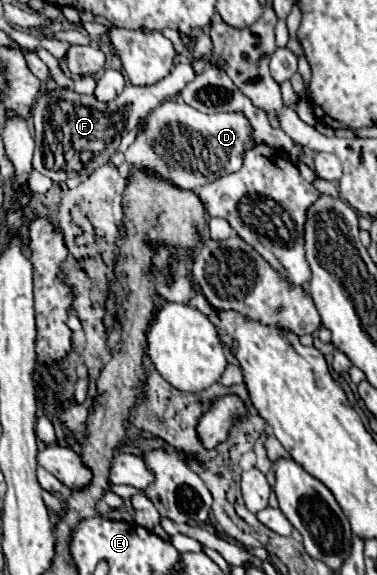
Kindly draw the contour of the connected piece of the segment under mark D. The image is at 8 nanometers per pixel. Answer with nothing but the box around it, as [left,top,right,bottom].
[126,103,256,189]

